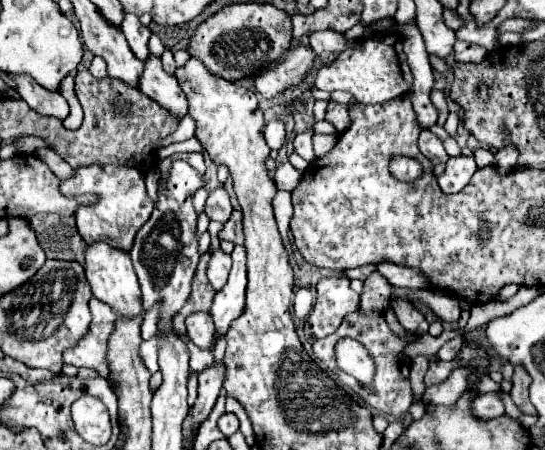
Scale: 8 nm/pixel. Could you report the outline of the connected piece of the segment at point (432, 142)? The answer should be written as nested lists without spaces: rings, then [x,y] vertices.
[[[428,128],[422,130],[420,134],[420,140],[418,140],[418,146],[420,146],[420,152],[432,162],[432,164],[440,164],[440,162],[446,162],[448,160],[448,154],[442,146],[442,140],[430,132]]]

